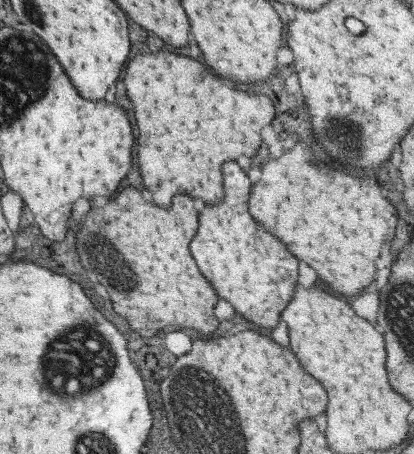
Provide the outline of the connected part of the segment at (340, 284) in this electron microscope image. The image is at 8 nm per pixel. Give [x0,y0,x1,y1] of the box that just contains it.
[248,144,397,296]

